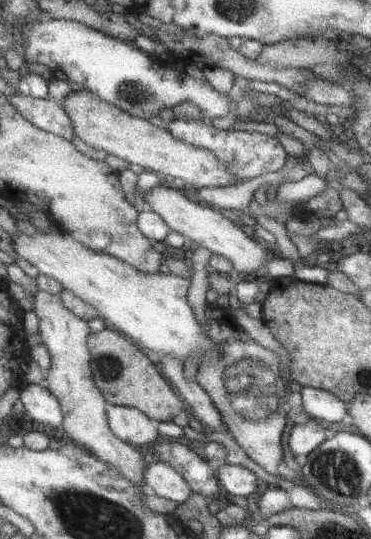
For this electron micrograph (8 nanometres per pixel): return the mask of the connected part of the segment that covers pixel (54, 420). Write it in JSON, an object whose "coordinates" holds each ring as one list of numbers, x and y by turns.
{"coordinates":[[29,383,22,391,22,401,32,420,64,427,66,415,61,399,46,384]]}

